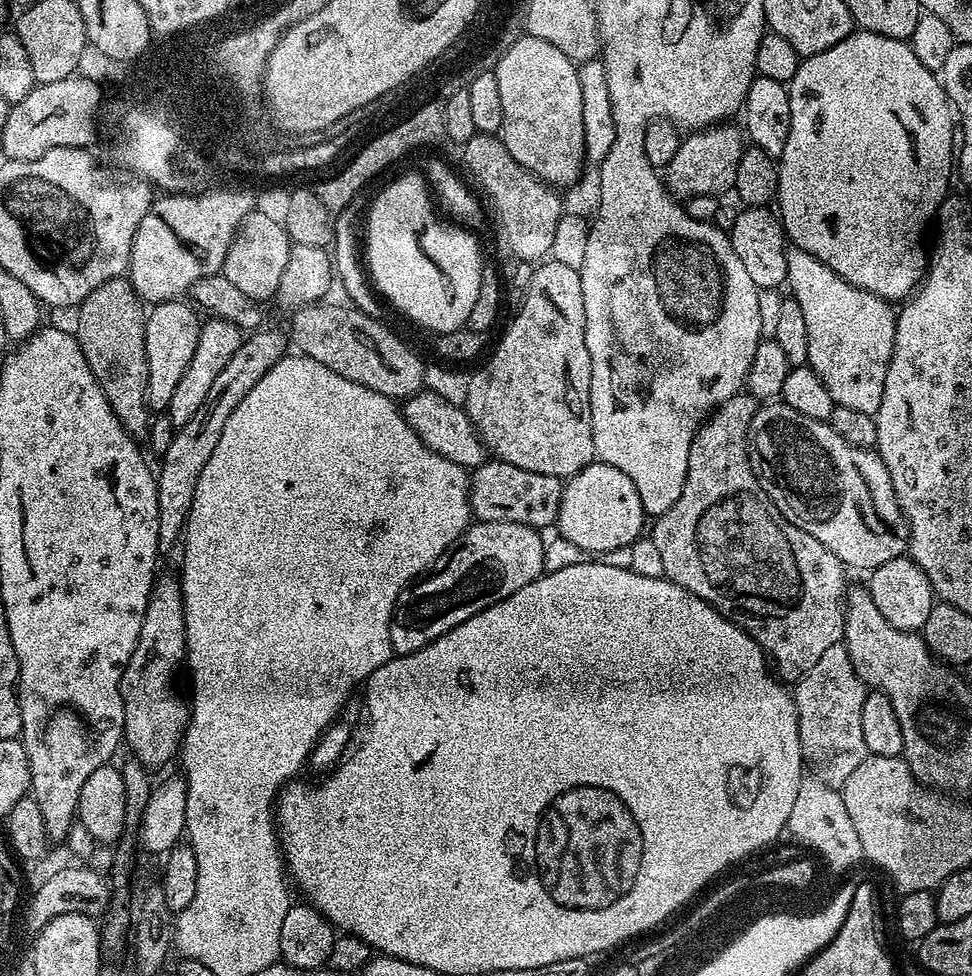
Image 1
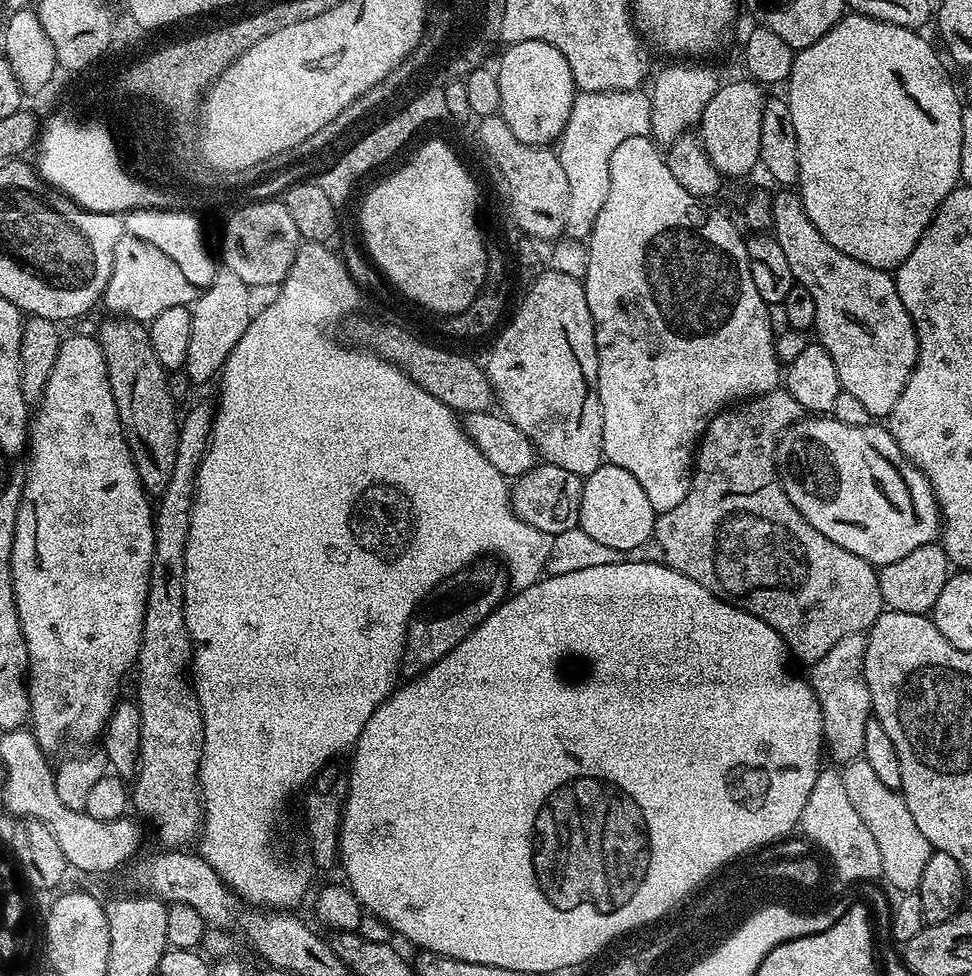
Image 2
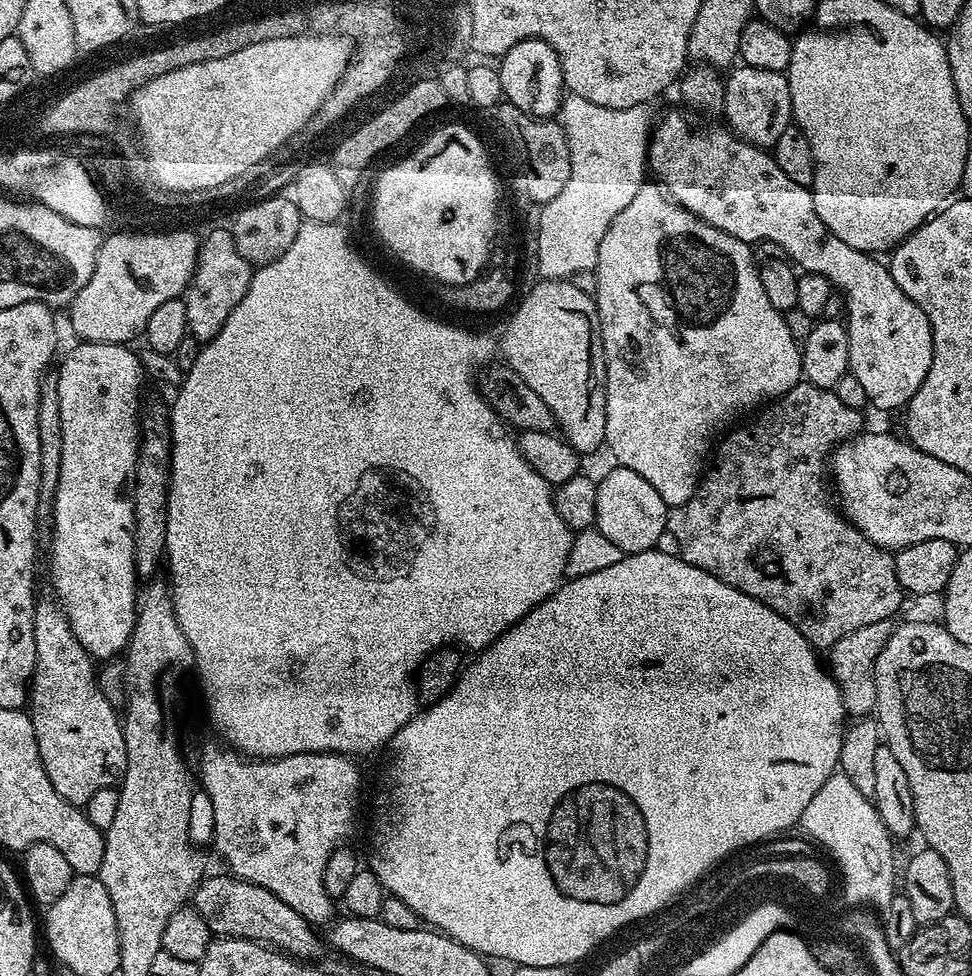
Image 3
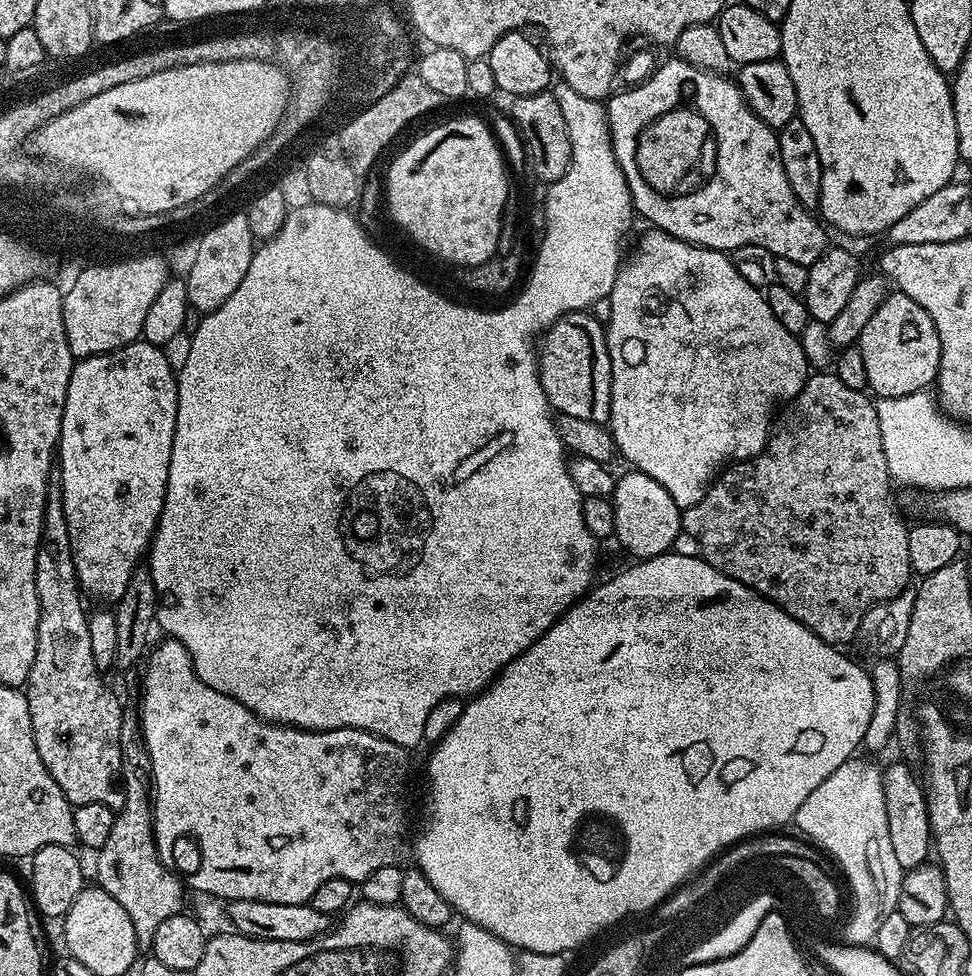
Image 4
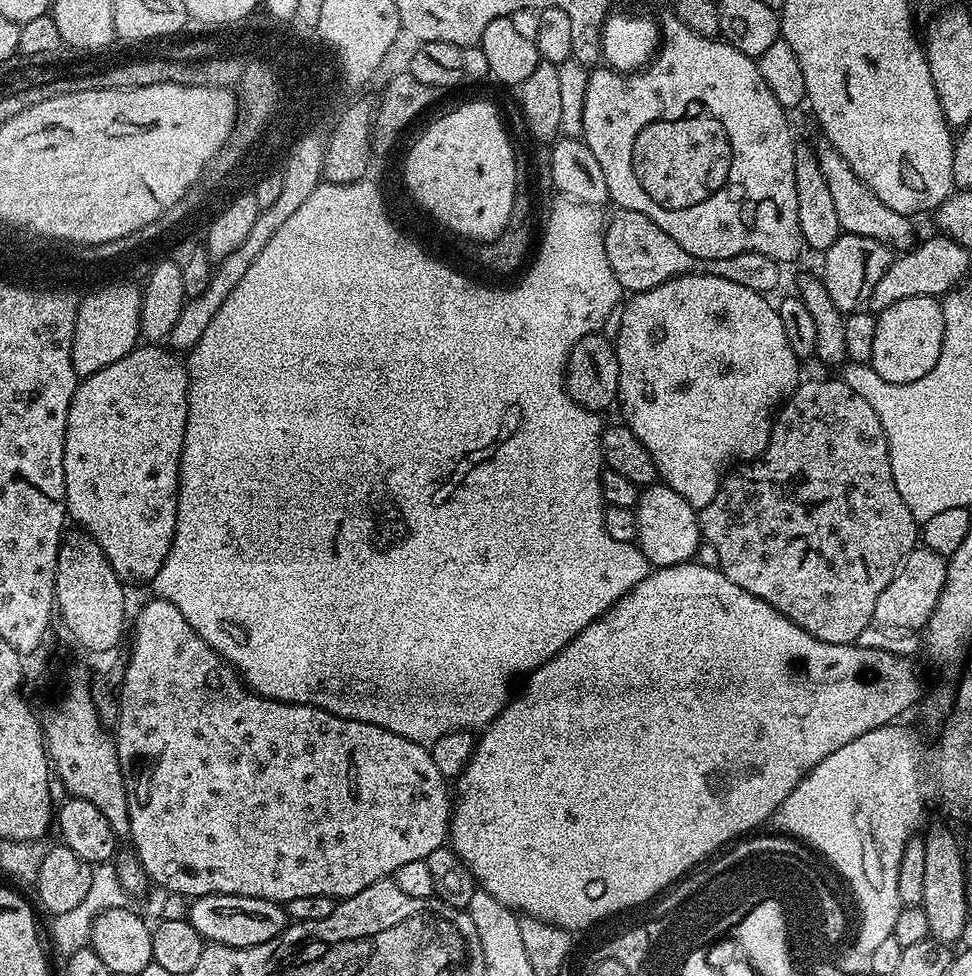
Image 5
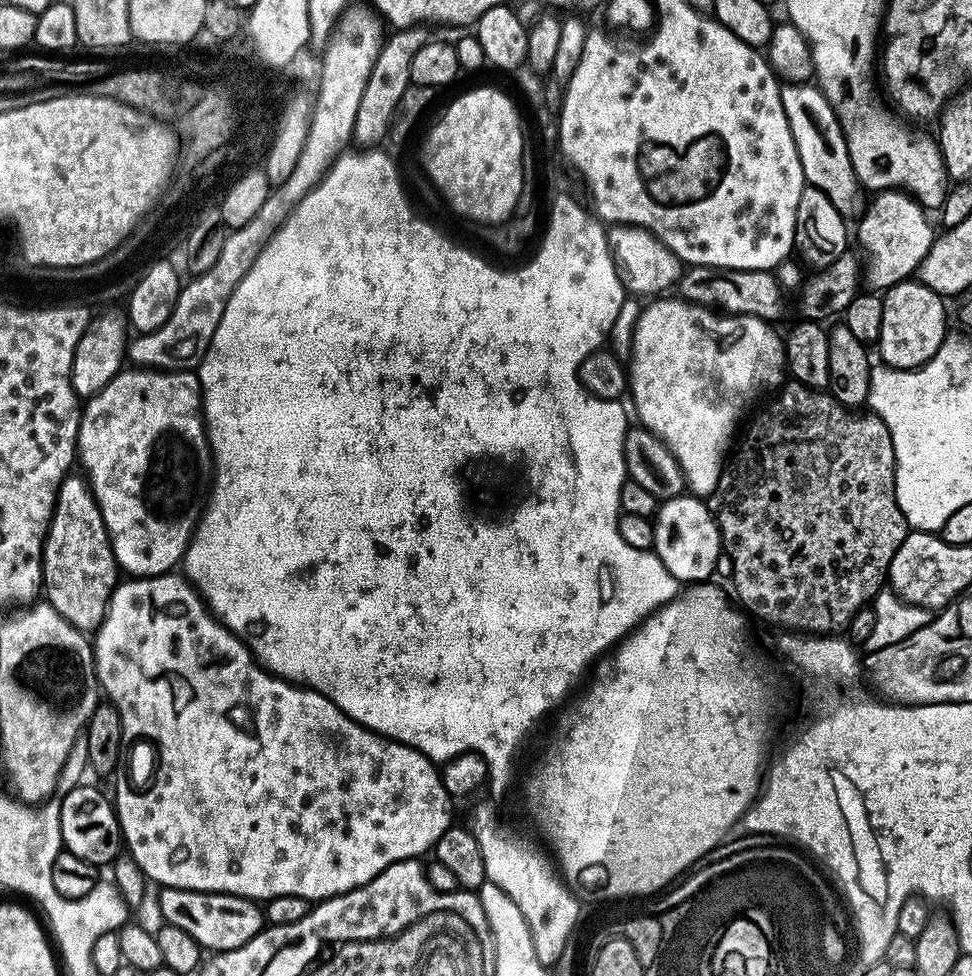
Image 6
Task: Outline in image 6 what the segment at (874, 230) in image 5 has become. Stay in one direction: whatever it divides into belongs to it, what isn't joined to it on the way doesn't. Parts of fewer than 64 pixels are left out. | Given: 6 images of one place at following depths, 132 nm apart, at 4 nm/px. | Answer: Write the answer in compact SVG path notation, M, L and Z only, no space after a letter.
M807 82L805 84L785 83L780 93L782 94L782 110L786 110L786 122L790 122L790 134L794 134L794 146L798 146L798 162L802 162L805 185L822 190L822 194L826 194L830 202L834 202L834 210L841 212L845 218L859 217L866 207L866 196L864 200L866 192L860 179L854 174L854 162L850 162L850 150L846 146L840 119L836 117L836 111L824 97L824 91L815 83Z

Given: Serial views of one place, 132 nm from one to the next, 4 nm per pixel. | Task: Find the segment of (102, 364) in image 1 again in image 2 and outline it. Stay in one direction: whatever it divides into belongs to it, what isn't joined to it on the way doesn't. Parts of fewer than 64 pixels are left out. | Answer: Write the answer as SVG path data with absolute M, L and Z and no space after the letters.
M108 319L112 320L101 326L98 339L106 362L106 374L110 378L110 394L114 394L114 406L118 406L118 418L128 449L132 452L138 478L149 497L158 498L170 482L180 433L176 404L168 389L169 373L162 362L158 362L148 337L148 328L141 321Z

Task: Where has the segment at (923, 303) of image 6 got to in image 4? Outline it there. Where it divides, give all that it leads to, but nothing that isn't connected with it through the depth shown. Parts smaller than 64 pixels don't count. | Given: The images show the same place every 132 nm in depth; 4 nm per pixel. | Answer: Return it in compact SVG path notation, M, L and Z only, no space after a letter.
M899 290L889 294L886 302L878 306L874 318L866 322L866 330L862 330L858 347L862 362L866 365L871 395L882 400L925 391L935 381L940 369L938 330L930 314L926 314L914 298Z

